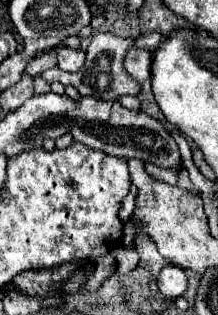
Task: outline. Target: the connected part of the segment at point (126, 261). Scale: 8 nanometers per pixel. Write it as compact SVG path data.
M115 248L113 256L117 258L117 274L127 274L135 268L135 264L139 262L139 254L135 248Z

